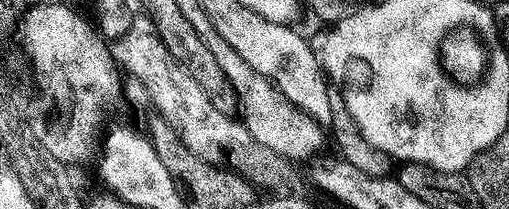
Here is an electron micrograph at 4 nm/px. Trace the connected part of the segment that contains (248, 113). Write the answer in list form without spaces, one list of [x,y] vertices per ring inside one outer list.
[[[213,26],[202,31],[203,41],[213,50],[217,58],[217,66],[229,79],[235,89],[238,111],[243,111],[241,123],[246,127],[257,142],[284,156],[292,162],[307,160],[323,144],[324,129],[315,121],[308,112],[303,112],[299,107],[279,92],[278,88],[266,76],[257,74],[252,68],[225,42],[225,38]]]

